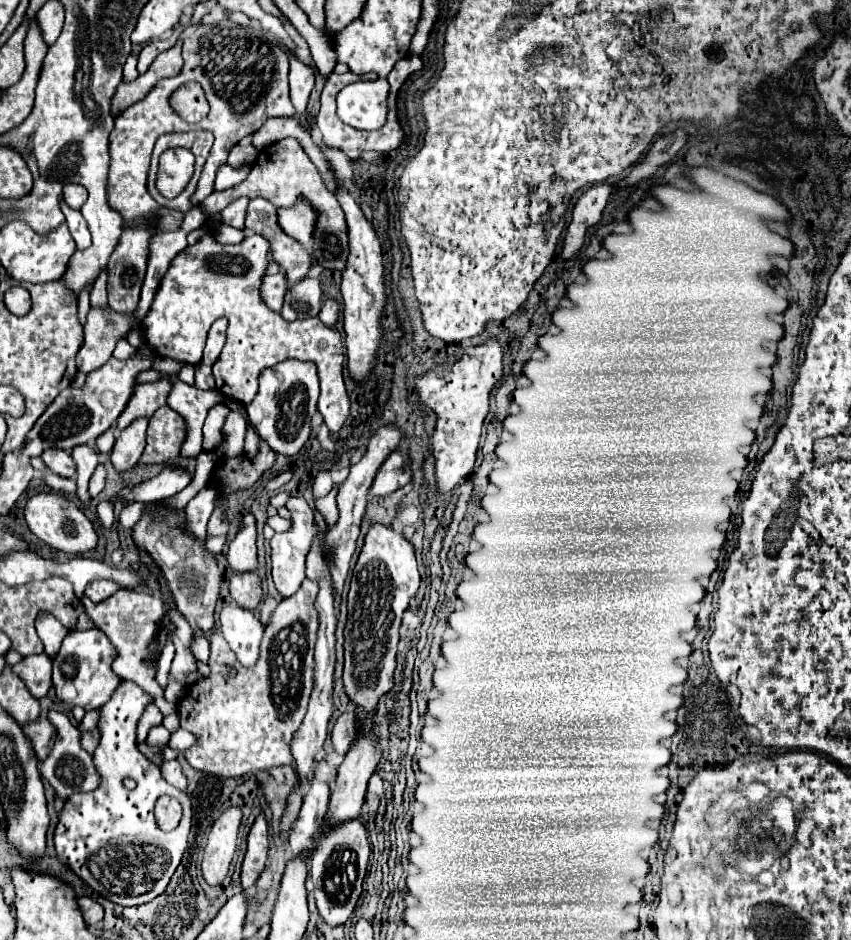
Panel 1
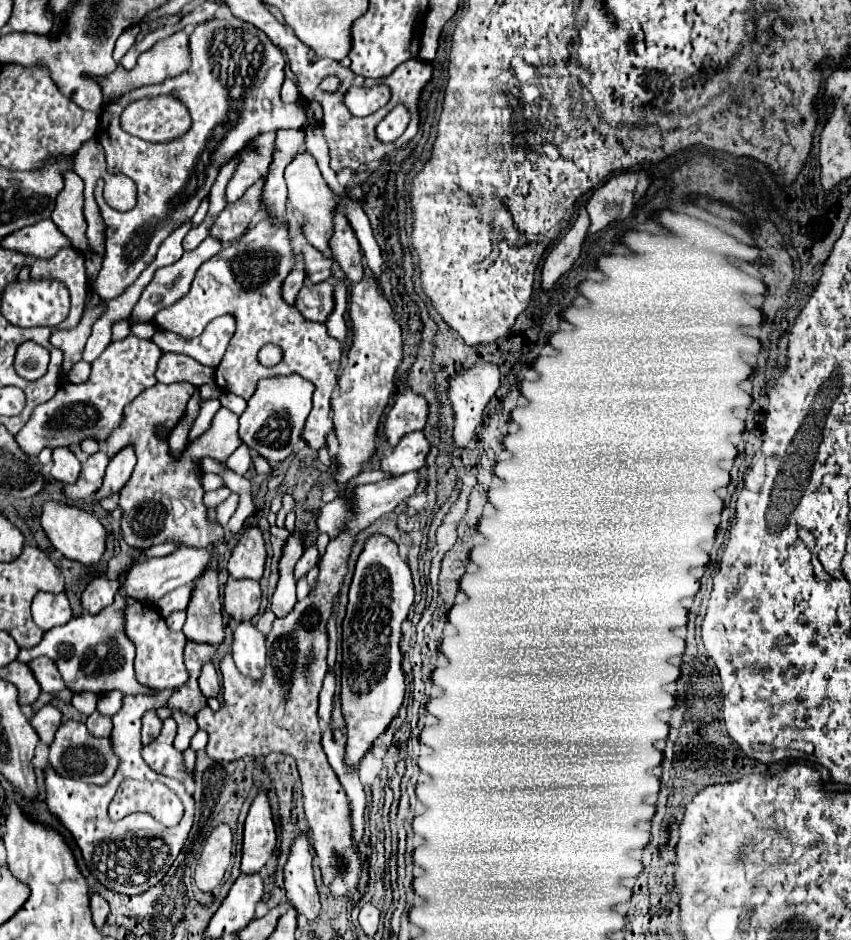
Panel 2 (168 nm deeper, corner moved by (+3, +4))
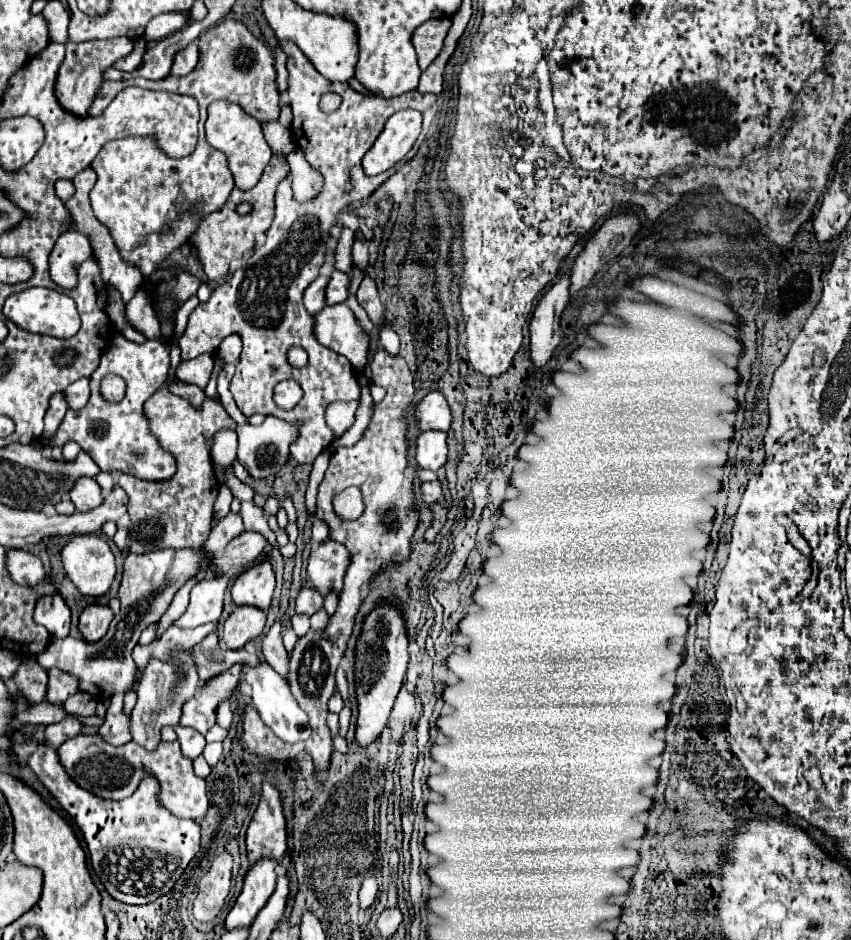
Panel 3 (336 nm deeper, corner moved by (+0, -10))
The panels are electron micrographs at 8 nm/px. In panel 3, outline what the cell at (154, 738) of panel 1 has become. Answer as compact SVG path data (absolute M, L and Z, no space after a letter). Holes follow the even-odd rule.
M190 652L176 654L174 660L170 662L160 662L160 660L150 660L146 666L140 686L138 686L138 702L130 714L130 732L132 740L140 744L146 750L156 750L160 744L160 728L162 726L176 726L180 720L180 708L184 704L184 698L188 700L190 696L196 694L198 688L198 674L192 664Z

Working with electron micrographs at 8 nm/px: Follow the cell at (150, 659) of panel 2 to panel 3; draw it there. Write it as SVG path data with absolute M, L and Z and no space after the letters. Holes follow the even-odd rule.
M209 622L200 625L195 629L182 629L176 626L170 626L158 640L154 640L148 646L138 644L132 652L132 658L138 666L140 672L148 666L148 660L158 658L158 660L170 660L172 654L184 652L188 648L200 643L210 632L215 630L217 623Z

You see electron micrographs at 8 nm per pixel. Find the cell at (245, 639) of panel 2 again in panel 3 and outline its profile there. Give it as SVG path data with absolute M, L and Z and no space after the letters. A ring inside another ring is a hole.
M260 660L256 666L252 666L250 670L246 670L244 680L252 686L252 704L256 708L256 712L260 714L262 722L284 742L300 742L306 740L310 736L310 724L308 724L308 716L306 712L298 706L298 702L292 698L286 680L276 674L276 670L266 664L264 660Z

